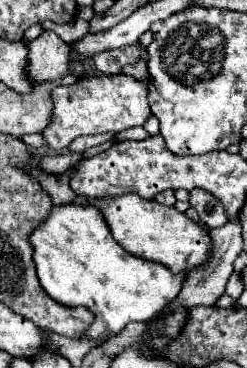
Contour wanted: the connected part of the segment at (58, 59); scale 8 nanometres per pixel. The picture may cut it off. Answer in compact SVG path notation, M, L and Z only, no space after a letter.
M42 31L36 39L28 41L30 57L28 69L36 81L54 81L66 75L66 63L72 47L64 43L54 31Z

